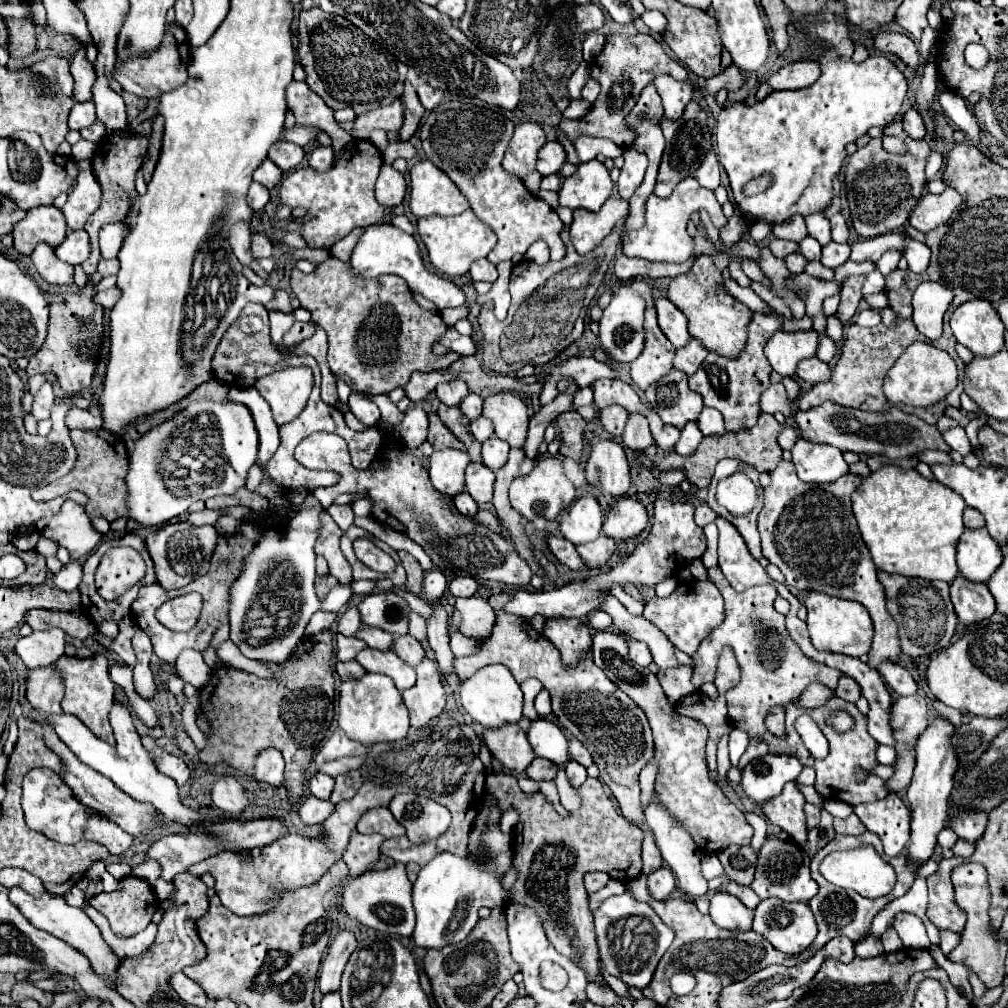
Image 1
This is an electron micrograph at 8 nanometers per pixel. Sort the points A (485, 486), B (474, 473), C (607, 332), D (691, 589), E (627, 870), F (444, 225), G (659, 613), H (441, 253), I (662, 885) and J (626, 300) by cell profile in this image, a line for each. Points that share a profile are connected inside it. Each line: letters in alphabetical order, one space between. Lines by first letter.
A B
C J
D G
E
F H
I

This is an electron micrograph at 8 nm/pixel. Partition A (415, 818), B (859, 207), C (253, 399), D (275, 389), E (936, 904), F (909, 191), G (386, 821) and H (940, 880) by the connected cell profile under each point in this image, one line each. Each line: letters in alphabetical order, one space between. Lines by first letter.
A
B F
C
D
E H
G

